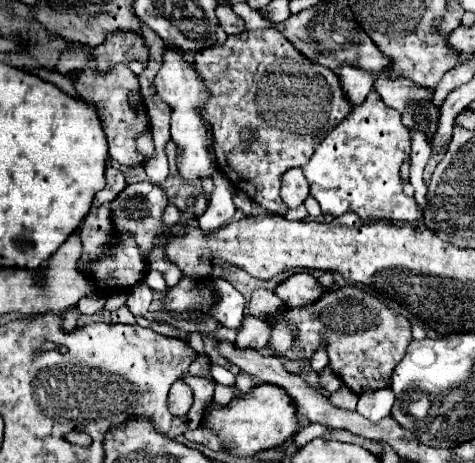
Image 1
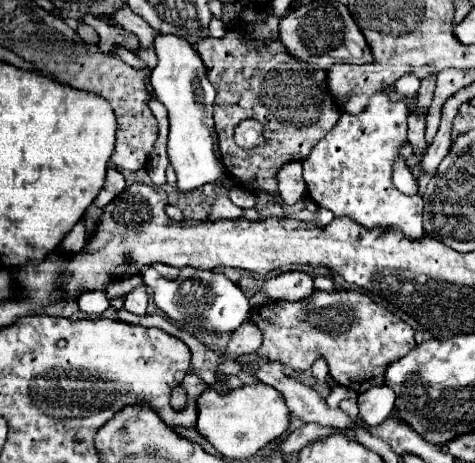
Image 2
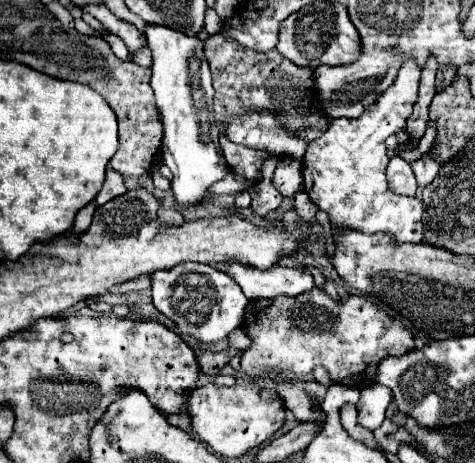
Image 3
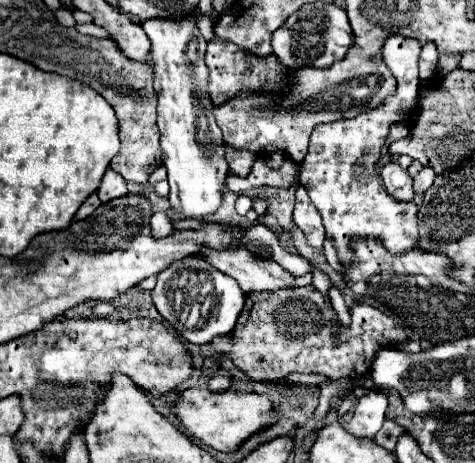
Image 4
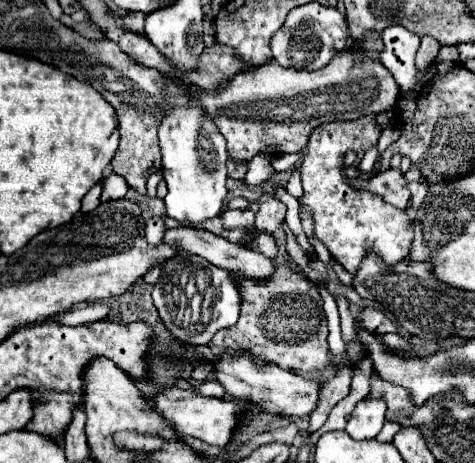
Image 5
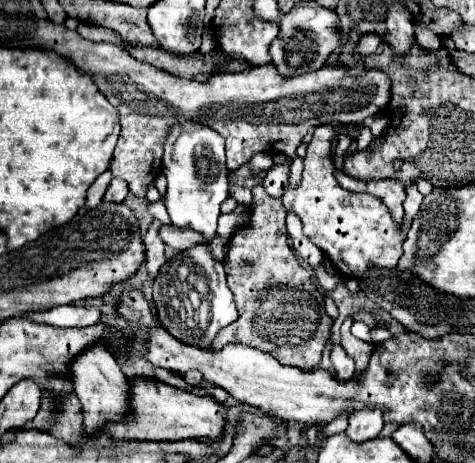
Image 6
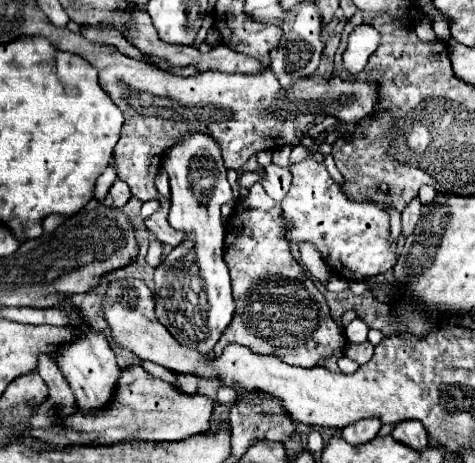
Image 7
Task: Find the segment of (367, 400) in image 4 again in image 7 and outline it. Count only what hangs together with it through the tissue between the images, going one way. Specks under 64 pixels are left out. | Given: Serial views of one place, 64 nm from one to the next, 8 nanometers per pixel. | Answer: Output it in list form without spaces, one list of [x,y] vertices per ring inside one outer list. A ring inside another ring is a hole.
[[[364,418],[364,420],[358,420],[356,424],[348,424],[348,428],[342,430],[342,438],[352,446],[362,446],[372,438],[376,438],[380,426],[382,426],[380,420]]]

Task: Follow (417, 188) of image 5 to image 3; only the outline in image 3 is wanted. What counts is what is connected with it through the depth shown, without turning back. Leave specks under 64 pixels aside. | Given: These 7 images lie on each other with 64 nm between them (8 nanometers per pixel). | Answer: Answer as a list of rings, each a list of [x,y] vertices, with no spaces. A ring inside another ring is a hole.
[[[424,156],[424,158],[416,160],[416,162],[410,162],[410,166],[412,166],[412,172],[416,174],[418,184],[430,184],[436,178],[438,170],[440,170],[440,164],[434,162],[428,156]]]

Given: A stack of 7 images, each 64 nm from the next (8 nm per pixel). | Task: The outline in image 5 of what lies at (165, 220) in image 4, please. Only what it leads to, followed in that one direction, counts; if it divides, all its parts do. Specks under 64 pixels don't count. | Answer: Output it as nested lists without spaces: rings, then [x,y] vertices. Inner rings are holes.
[[[154,216],[148,224],[146,224],[146,242],[148,244],[162,244],[162,236],[164,236],[164,220],[160,216]]]

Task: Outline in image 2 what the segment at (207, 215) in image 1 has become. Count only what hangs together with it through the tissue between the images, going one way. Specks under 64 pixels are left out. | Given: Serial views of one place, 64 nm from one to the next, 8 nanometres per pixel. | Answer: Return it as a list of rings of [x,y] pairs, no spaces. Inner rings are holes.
[[[226,188],[220,192],[220,196],[214,200],[214,206],[212,206],[212,210],[210,210],[210,216],[206,218],[206,220],[216,220],[216,218],[238,218],[238,216],[242,216],[244,214],[244,210],[242,208],[238,208],[238,206],[234,206],[232,202],[230,202],[230,198],[226,196]]]

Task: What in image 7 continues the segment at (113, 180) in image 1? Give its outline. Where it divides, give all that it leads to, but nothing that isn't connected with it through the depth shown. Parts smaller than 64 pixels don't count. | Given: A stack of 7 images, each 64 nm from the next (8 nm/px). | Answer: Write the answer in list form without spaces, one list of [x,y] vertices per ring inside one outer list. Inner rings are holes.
[[[116,180],[108,192],[108,196],[104,198],[104,206],[108,208],[124,208],[126,202],[130,200],[130,188],[128,184],[124,184],[122,180]]]

